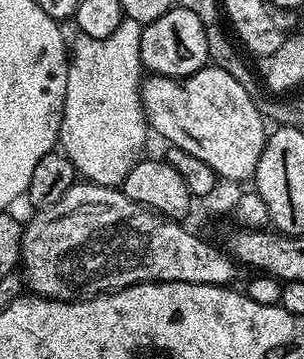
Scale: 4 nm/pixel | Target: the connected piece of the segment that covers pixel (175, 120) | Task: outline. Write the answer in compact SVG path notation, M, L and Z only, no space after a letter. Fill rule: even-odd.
M206 66L184 78L150 75L141 85L141 104L145 107L145 119L156 135L158 132L172 147L187 150L187 154L195 154L195 158L207 162L222 181L248 181L259 166L267 139L267 121L252 96L227 74L227 70Z

